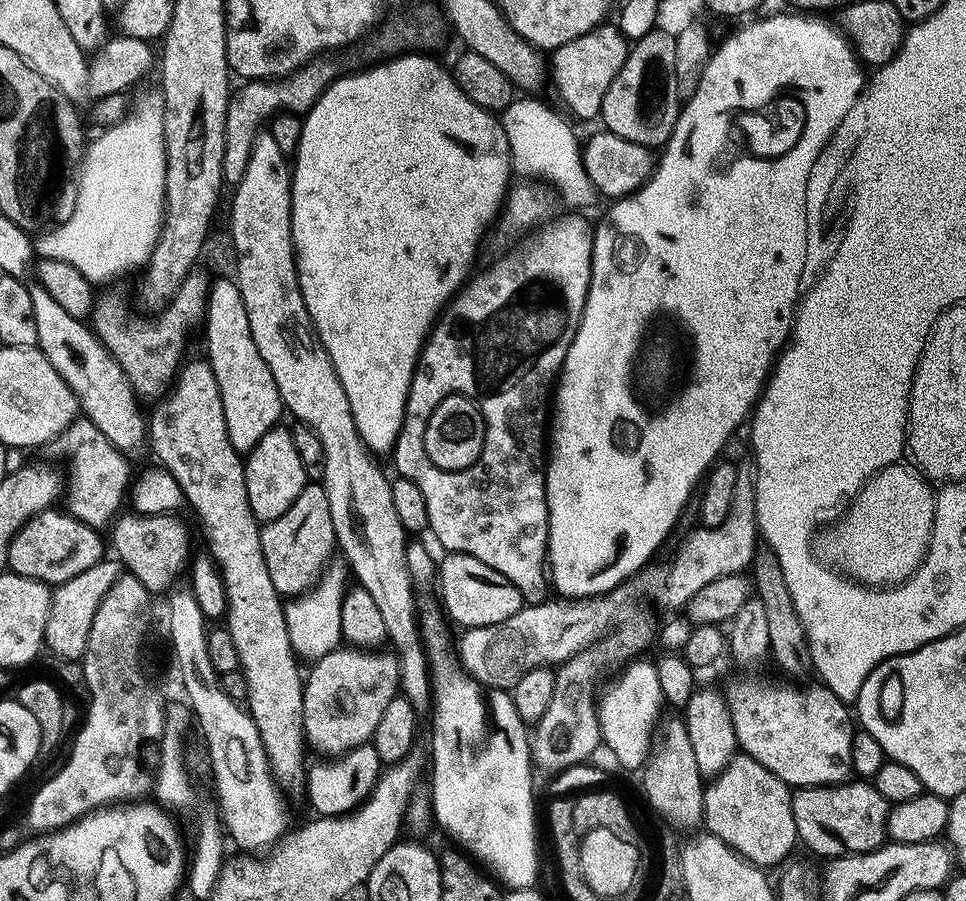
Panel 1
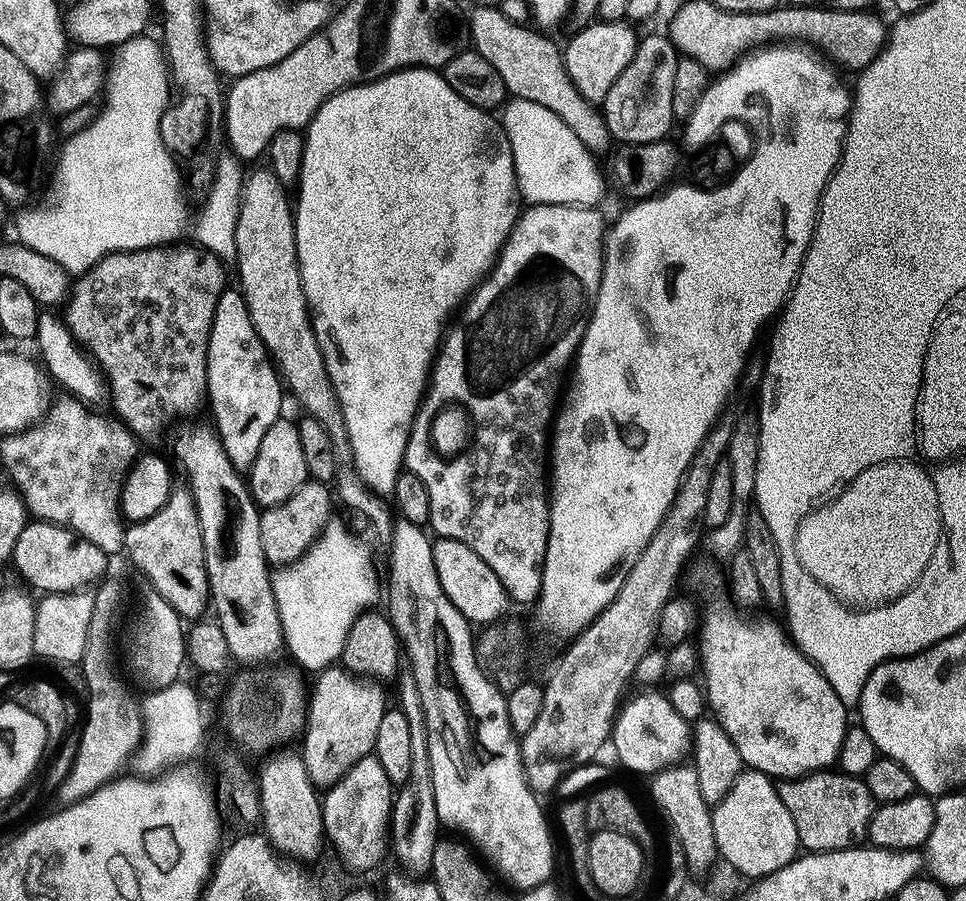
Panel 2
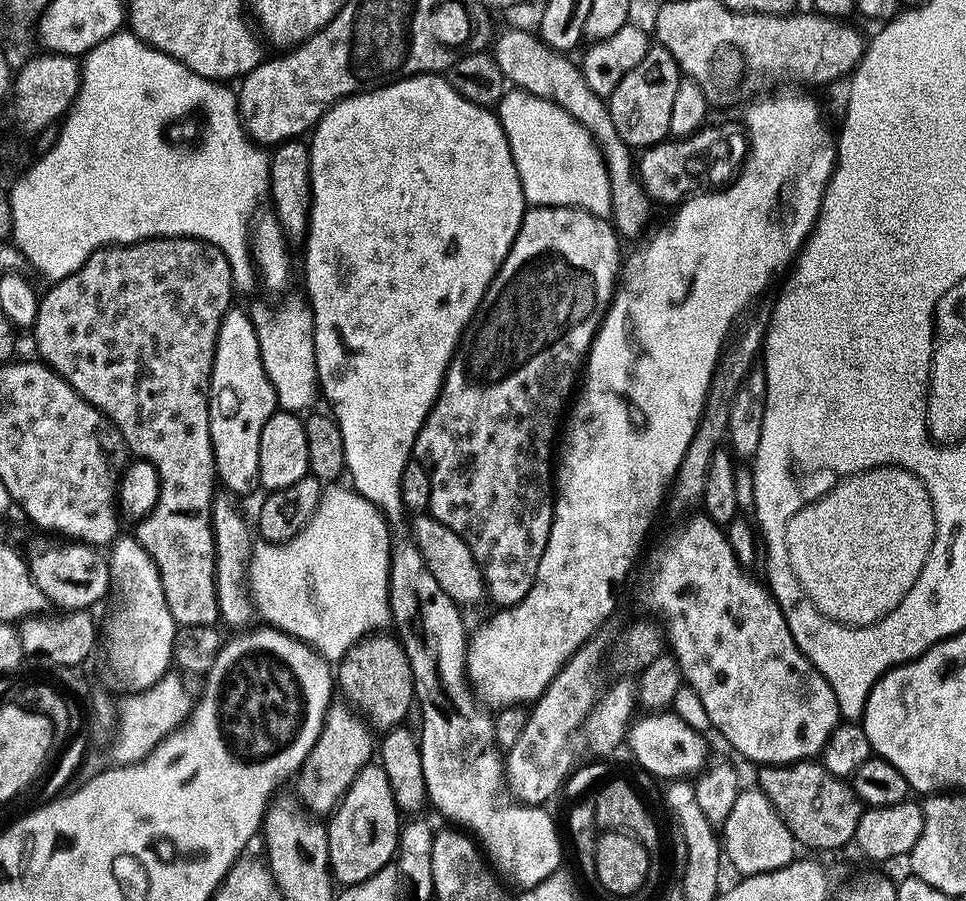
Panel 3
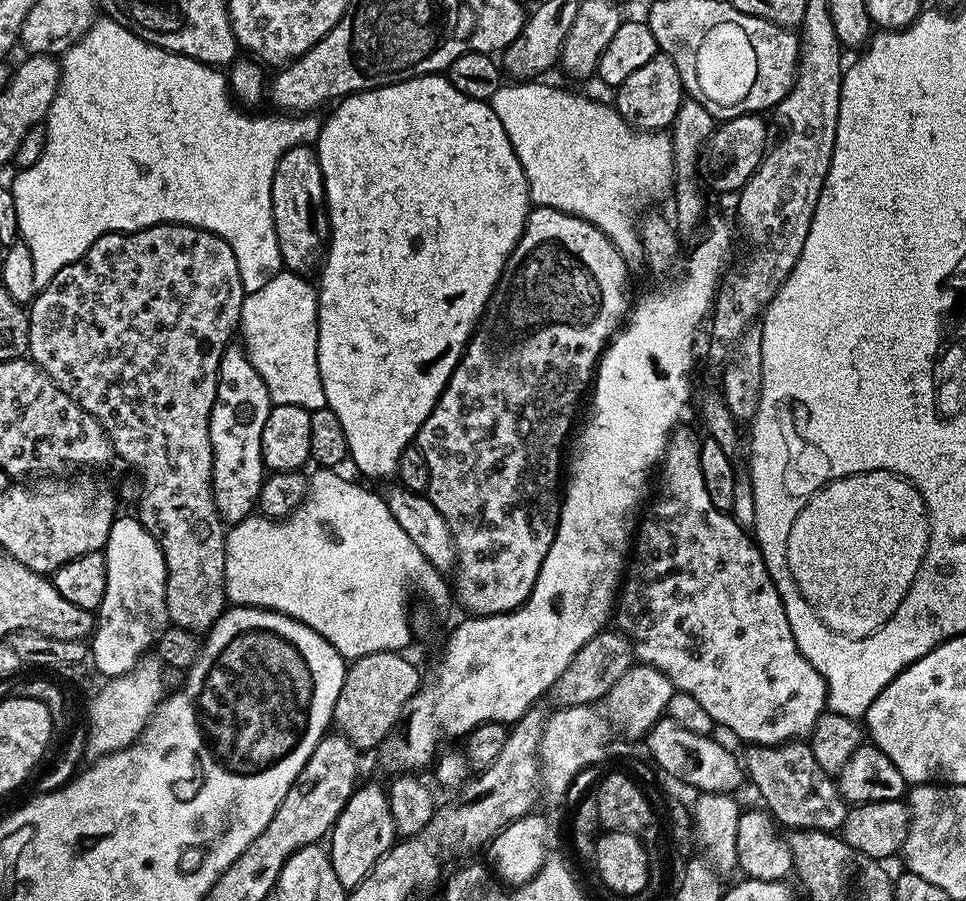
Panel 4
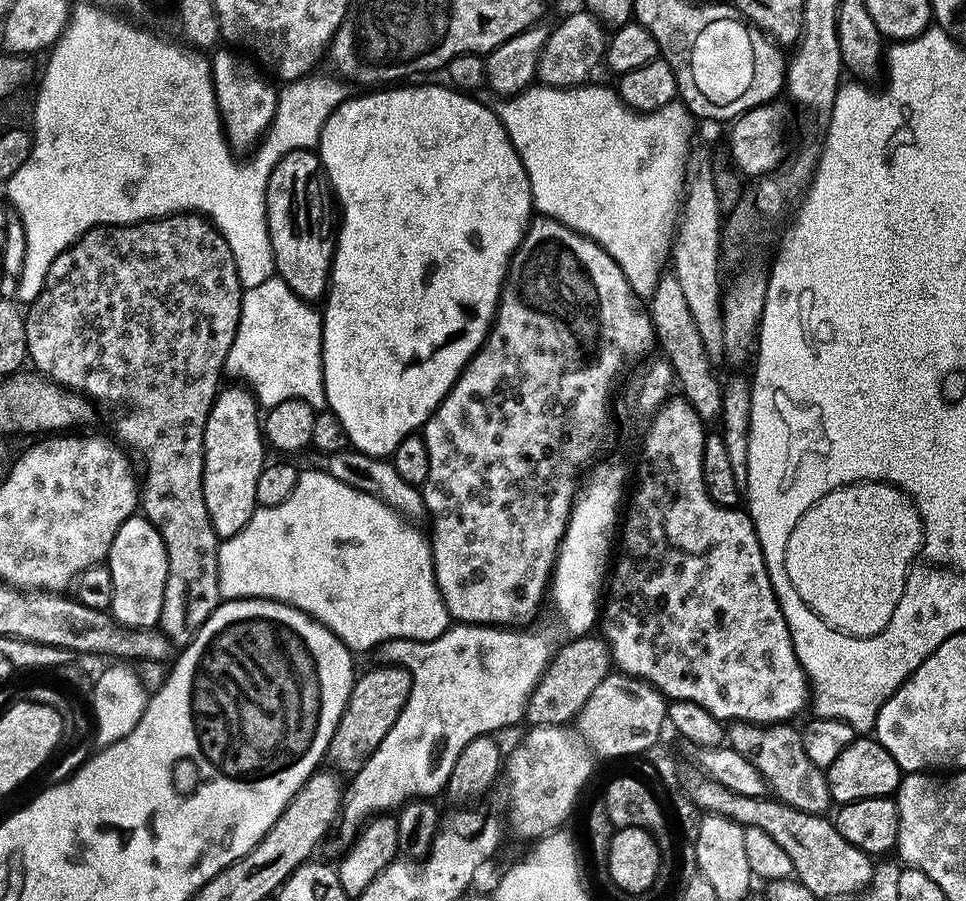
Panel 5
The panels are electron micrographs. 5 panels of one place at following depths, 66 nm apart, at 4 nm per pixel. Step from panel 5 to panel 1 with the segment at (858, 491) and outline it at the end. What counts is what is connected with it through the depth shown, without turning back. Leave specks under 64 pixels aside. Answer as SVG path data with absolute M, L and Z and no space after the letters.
M897 462L884 467L860 488L839 520L815 537L815 555L865 586L903 583L924 559L932 537L936 497L930 487L915 465Z

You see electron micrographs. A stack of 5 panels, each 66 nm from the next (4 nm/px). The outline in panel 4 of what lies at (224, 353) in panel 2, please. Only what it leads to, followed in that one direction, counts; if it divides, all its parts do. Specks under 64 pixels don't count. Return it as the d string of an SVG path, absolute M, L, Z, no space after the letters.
M229 351L220 362L216 401L210 414L212 447L212 493L220 519L225 525L240 524L253 515L266 477L262 458L262 426L272 409L272 395L266 382L254 370L243 351Z

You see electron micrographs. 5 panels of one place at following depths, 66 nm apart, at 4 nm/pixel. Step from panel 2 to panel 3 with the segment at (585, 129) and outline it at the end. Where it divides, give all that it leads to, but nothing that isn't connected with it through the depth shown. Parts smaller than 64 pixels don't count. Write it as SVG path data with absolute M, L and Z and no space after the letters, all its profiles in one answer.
M518 28L504 31L496 40L493 41L492 55L499 64L505 79L514 85L517 89L532 93L538 97L544 97L552 100L560 108L566 110L579 124L587 129L595 141L596 146L602 156L603 168L607 179L609 180L610 192L610 220L617 233L625 239L636 237L646 226L654 208L653 201L648 197L641 183L637 180L636 162L633 149L621 138L617 132L617 127L610 118L610 112L607 101L596 94L585 80L583 69L570 60L565 53L559 53L548 47L535 33L530 34L526 30Z

